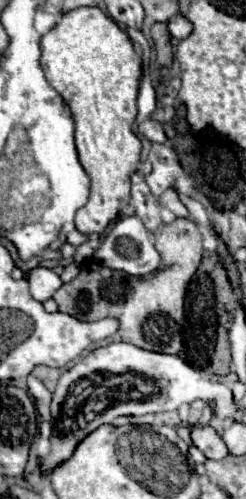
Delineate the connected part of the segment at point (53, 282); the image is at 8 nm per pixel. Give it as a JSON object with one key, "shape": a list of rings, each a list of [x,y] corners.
{"shape":[[[34,267],[30,271],[30,293],[36,301],[46,301],[62,285],[60,275],[48,267]]]}

